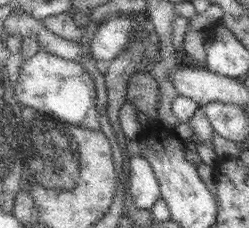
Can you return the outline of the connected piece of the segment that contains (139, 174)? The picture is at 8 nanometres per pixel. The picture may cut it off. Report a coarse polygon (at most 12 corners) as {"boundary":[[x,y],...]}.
{"boundary":[[130,158],[130,193],[137,209],[162,199],[149,159]]}

